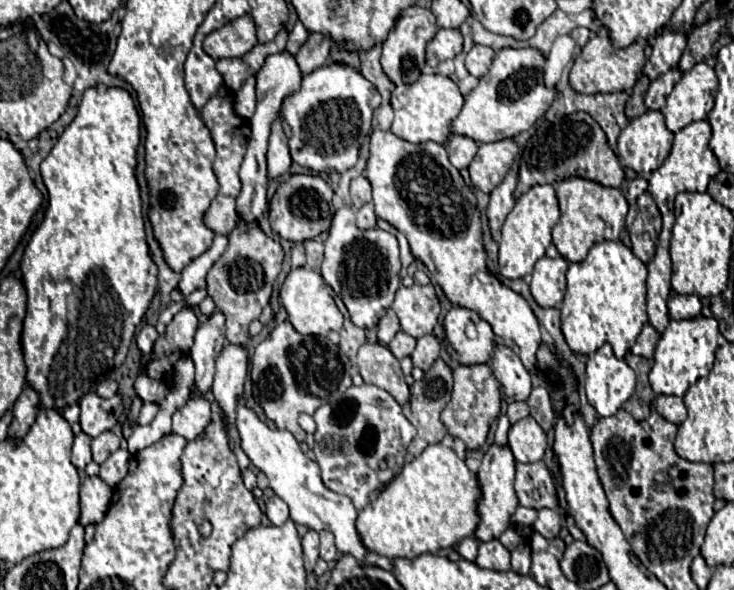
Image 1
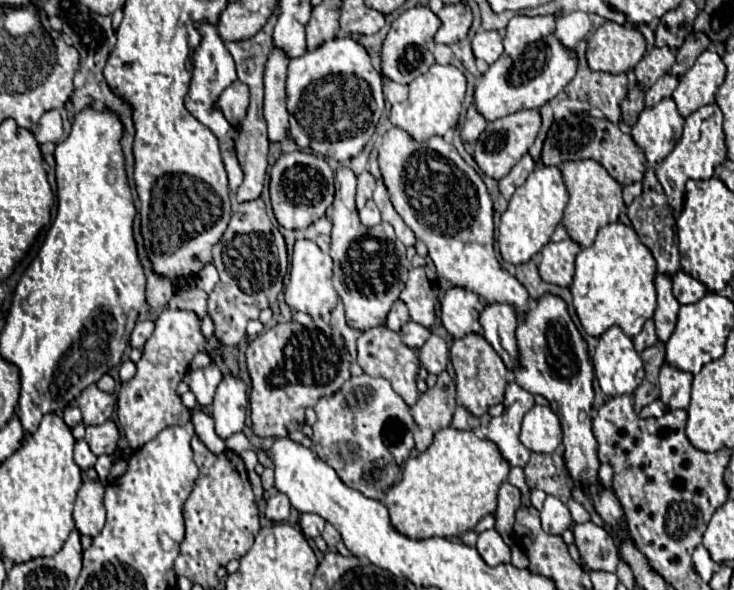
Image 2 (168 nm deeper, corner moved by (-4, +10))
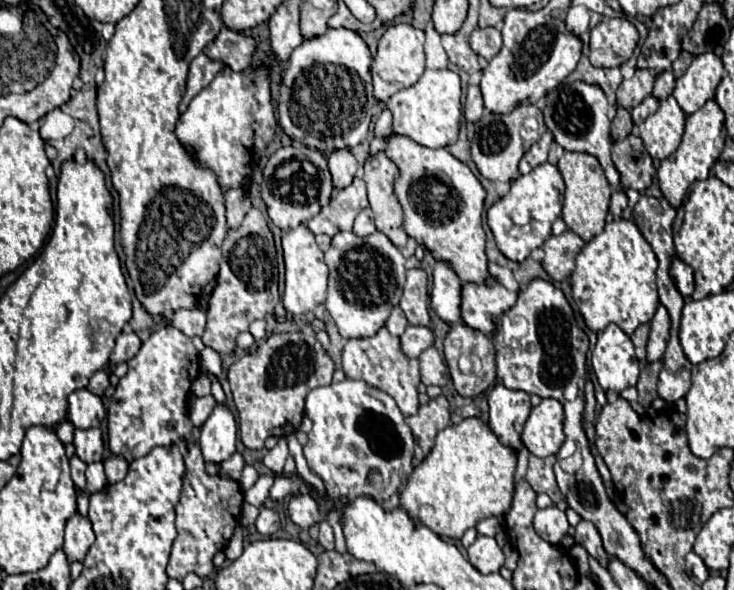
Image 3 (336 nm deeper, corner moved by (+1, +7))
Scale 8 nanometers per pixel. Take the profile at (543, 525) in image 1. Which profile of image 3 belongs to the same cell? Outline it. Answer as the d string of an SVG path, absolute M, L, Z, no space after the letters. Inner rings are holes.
M556 505L546 507L546 509L538 509L534 515L536 533L552 545L560 543L560 539L568 533L568 527L570 525L568 525L566 513L562 513Z

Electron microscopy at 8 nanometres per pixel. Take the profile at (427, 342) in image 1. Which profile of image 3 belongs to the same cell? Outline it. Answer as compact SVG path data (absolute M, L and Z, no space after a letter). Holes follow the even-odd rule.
M428 347L426 351L420 353L420 373L422 373L422 383L424 385L438 385L444 387L450 379L446 361L440 357L436 347Z

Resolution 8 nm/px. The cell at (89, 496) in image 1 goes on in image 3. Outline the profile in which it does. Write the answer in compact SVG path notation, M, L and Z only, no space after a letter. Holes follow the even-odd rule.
M76 513L66 523L66 537L64 537L64 551L68 555L68 561L82 561L90 545L94 543L94 531L90 525L90 519Z

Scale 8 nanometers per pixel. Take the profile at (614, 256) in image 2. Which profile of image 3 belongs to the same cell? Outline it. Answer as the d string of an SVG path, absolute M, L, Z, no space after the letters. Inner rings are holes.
M618 219L606 223L604 231L584 245L576 257L576 269L570 275L572 297L590 331L598 333L616 323L626 335L642 323L648 323L658 307L656 291L656 255L632 221Z

